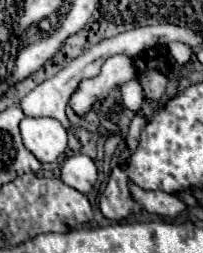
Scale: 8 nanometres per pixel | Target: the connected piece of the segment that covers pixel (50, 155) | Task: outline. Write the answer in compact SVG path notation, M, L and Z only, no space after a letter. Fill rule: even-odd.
M25 117L21 121L21 135L25 147L41 163L57 161L67 149L67 131L53 117Z

